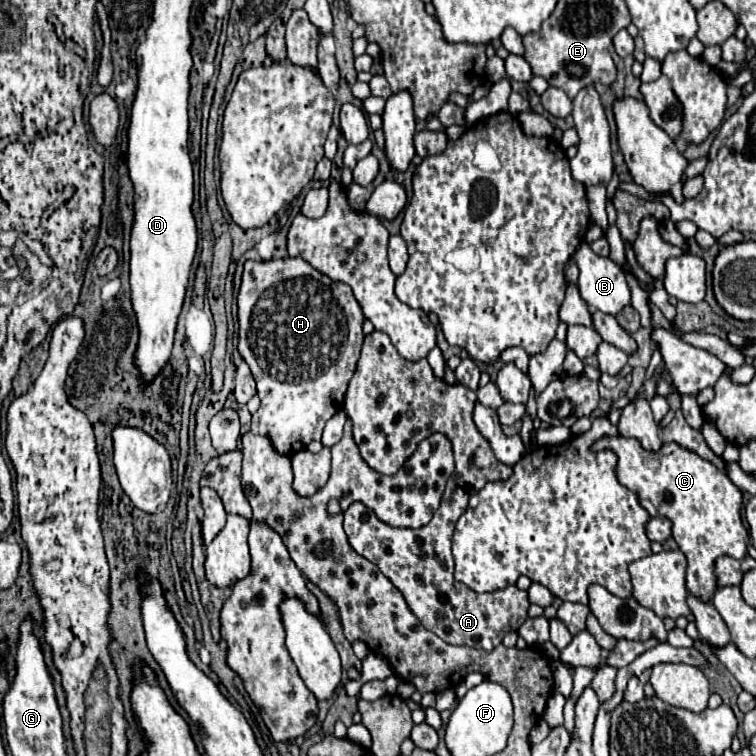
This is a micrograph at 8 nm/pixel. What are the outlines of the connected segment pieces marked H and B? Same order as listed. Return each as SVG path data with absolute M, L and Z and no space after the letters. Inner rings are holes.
M301 257L245 261L243 279L237 295L239 353L247 361L257 381L261 407L253 413L251 431L267 435L273 447L283 455L305 449L311 439L321 439L325 423L343 409L343 397L349 379L355 373L363 343L363 311L349 285L329 279L313 269Z
M581 243L581 245L577 247L577 251L575 251L573 257L575 257L577 267L579 267L579 281L577 281L579 293L581 293L581 297L585 299L585 303L587 303L591 309L599 309L599 311L603 311L603 313L615 315L615 313L619 313L625 305L631 303L631 291L629 291L625 273L623 273L623 269L621 269L617 263L613 263L609 257L601 257L601 255L593 253L587 243Z

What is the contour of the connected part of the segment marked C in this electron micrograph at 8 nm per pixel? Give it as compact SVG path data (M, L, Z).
M605 435L591 445L591 451L603 449L611 449L617 455L615 475L619 483L639 497L649 499L659 515L673 523L673 539L687 557L687 589L695 597L711 601L717 589L717 577L713 573L715 559L721 555L743 559L747 555L749 535L741 521L743 493L713 463L677 443L663 443L659 451L647 451L637 439Z

